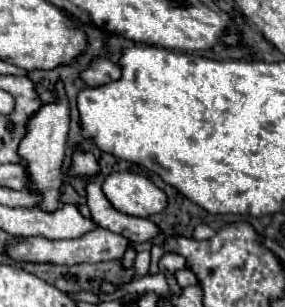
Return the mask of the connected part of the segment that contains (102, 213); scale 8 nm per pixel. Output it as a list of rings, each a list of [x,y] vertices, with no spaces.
[[[89,182],[87,186],[87,206],[93,212],[91,218],[95,220],[97,226],[107,228],[115,234],[121,234],[129,238],[133,244],[149,242],[161,234],[161,228],[149,218],[137,218],[137,216],[129,216],[115,210],[111,202],[107,200],[107,196],[103,194],[101,186],[95,182]]]

